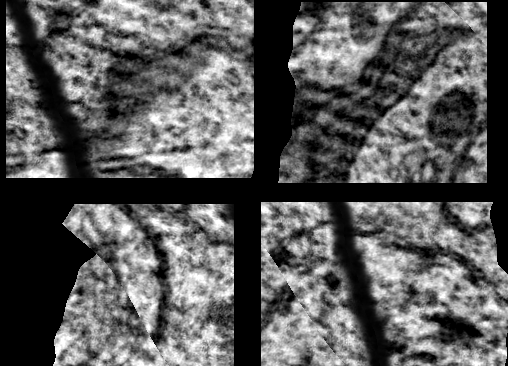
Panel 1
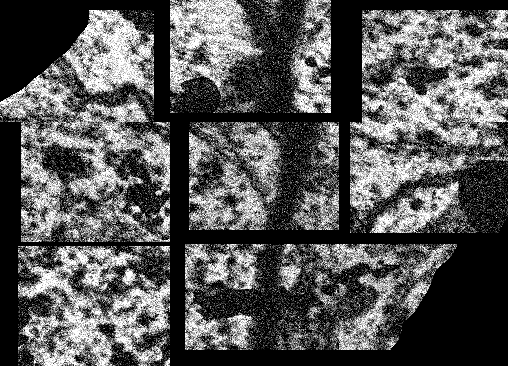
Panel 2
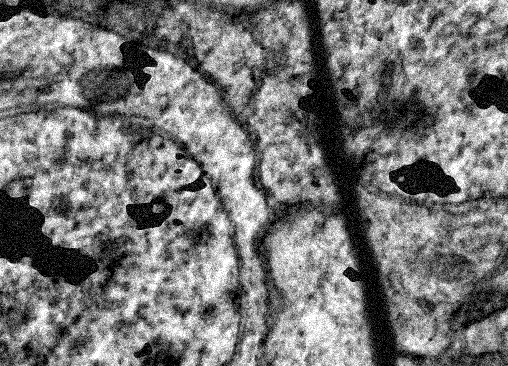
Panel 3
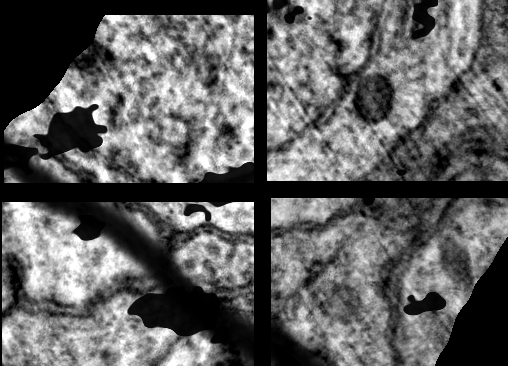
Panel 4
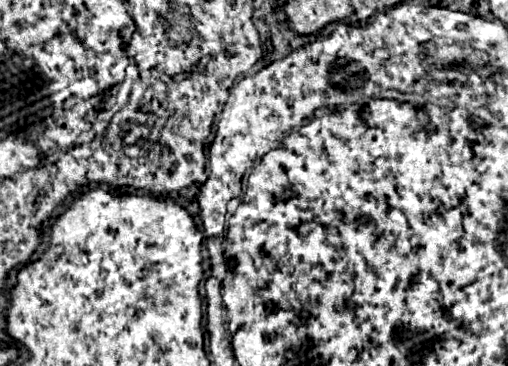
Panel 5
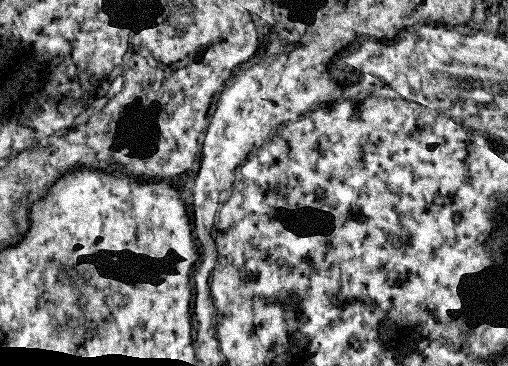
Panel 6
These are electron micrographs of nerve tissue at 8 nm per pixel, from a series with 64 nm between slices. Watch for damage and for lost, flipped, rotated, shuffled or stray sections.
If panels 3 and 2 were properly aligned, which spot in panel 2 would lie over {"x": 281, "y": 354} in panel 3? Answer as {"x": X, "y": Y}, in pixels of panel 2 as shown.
{"x": 82, "y": 77}

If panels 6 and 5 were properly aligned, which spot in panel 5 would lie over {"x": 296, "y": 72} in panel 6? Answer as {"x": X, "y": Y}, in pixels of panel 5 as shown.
{"x": 300, "y": 79}

